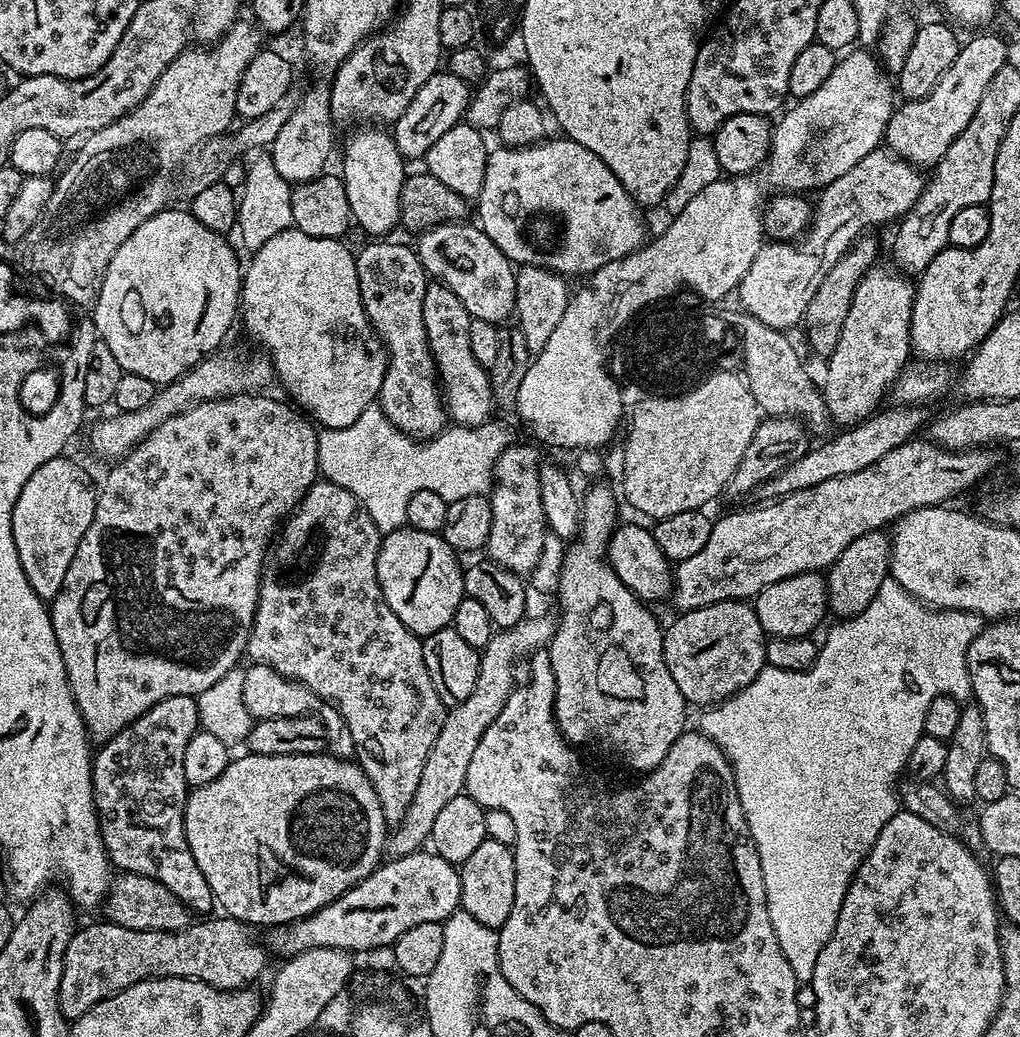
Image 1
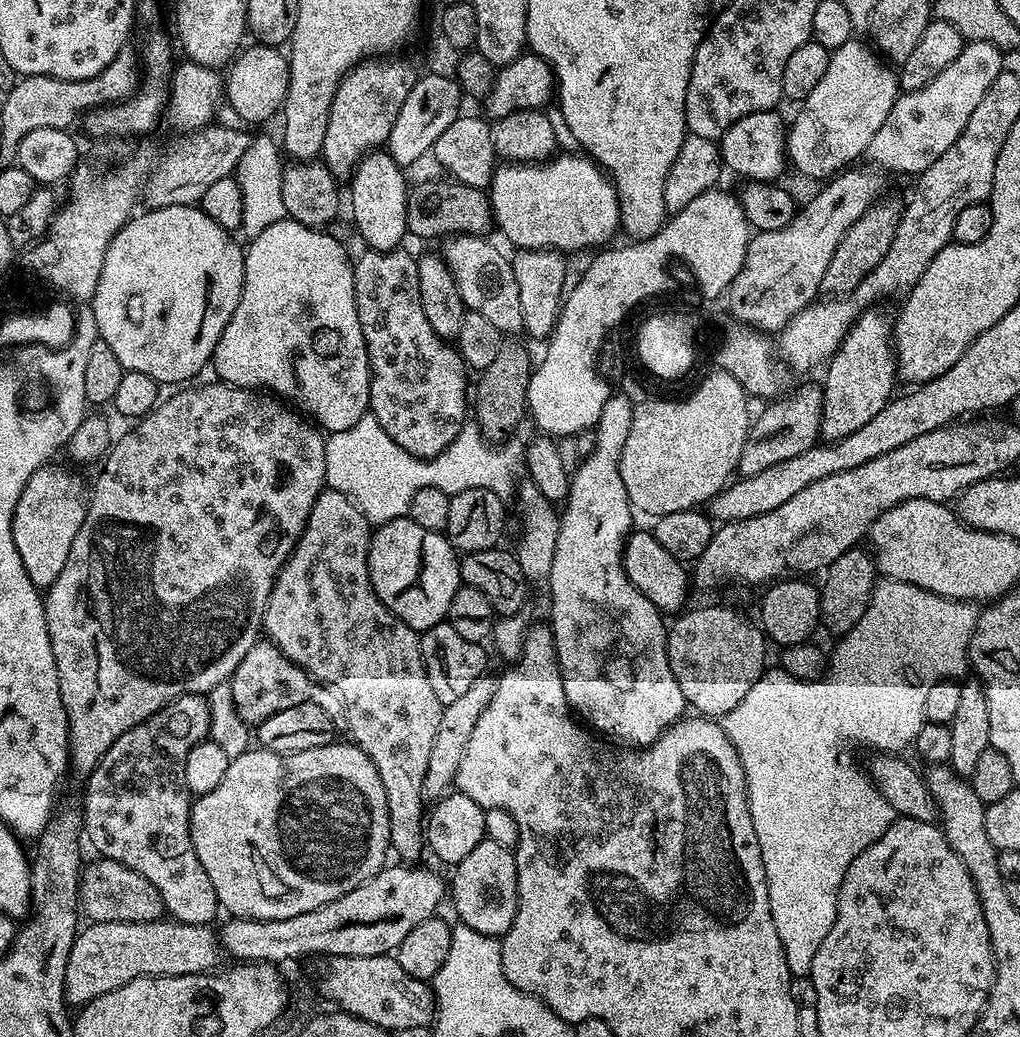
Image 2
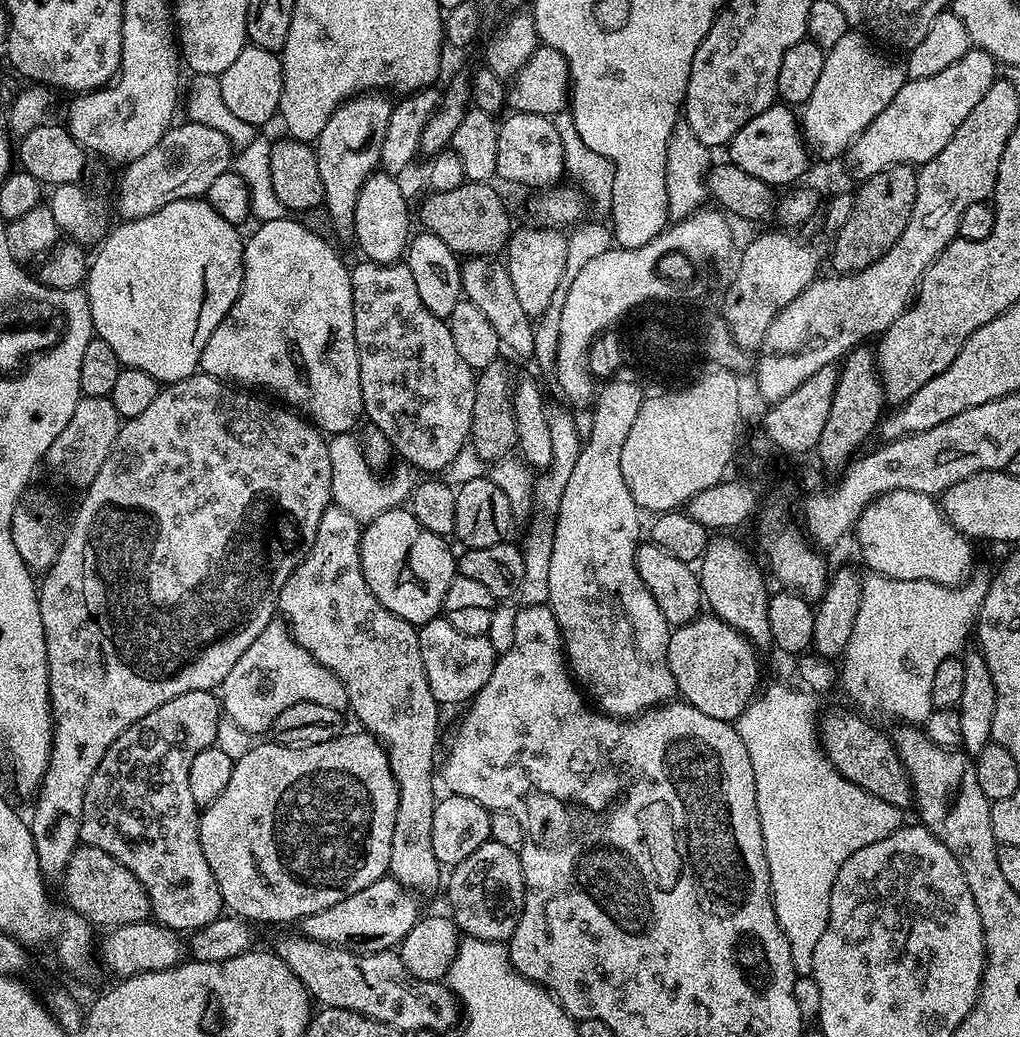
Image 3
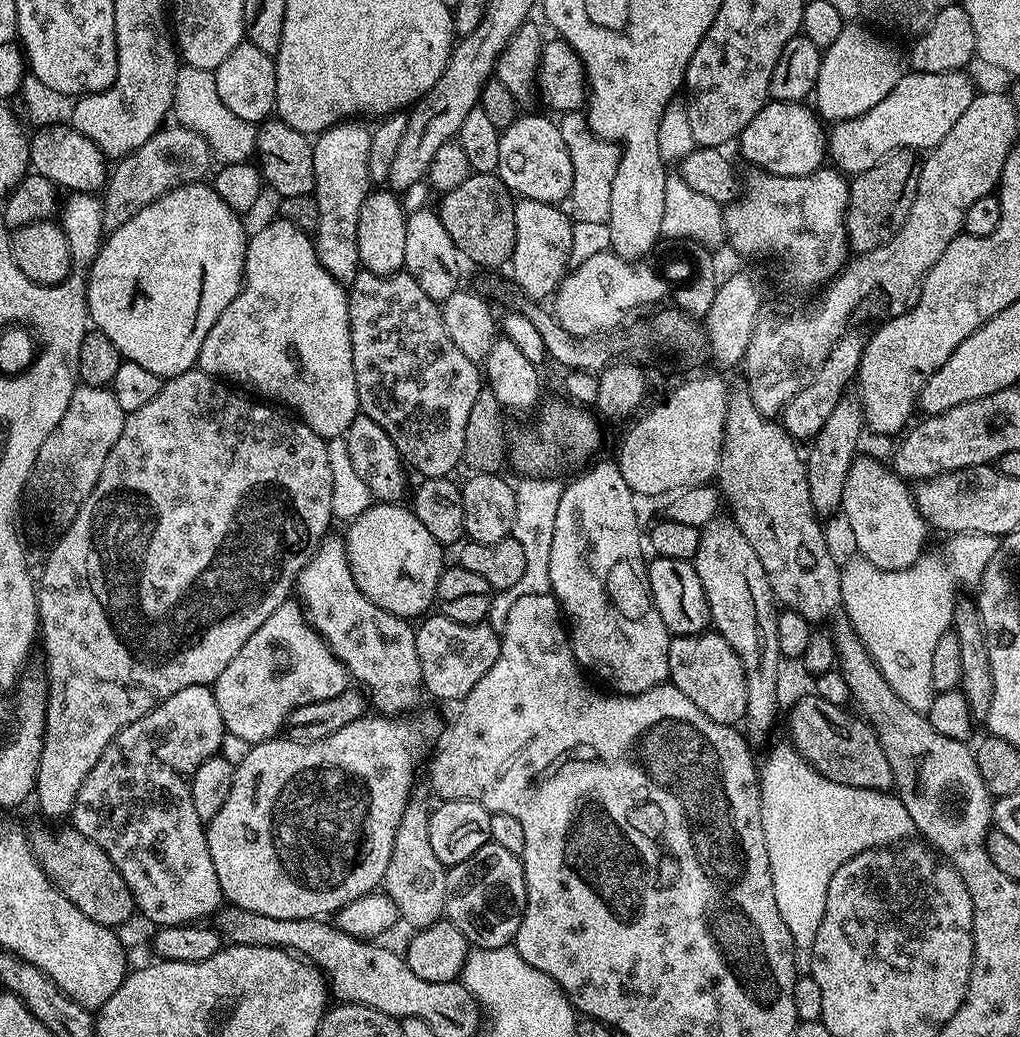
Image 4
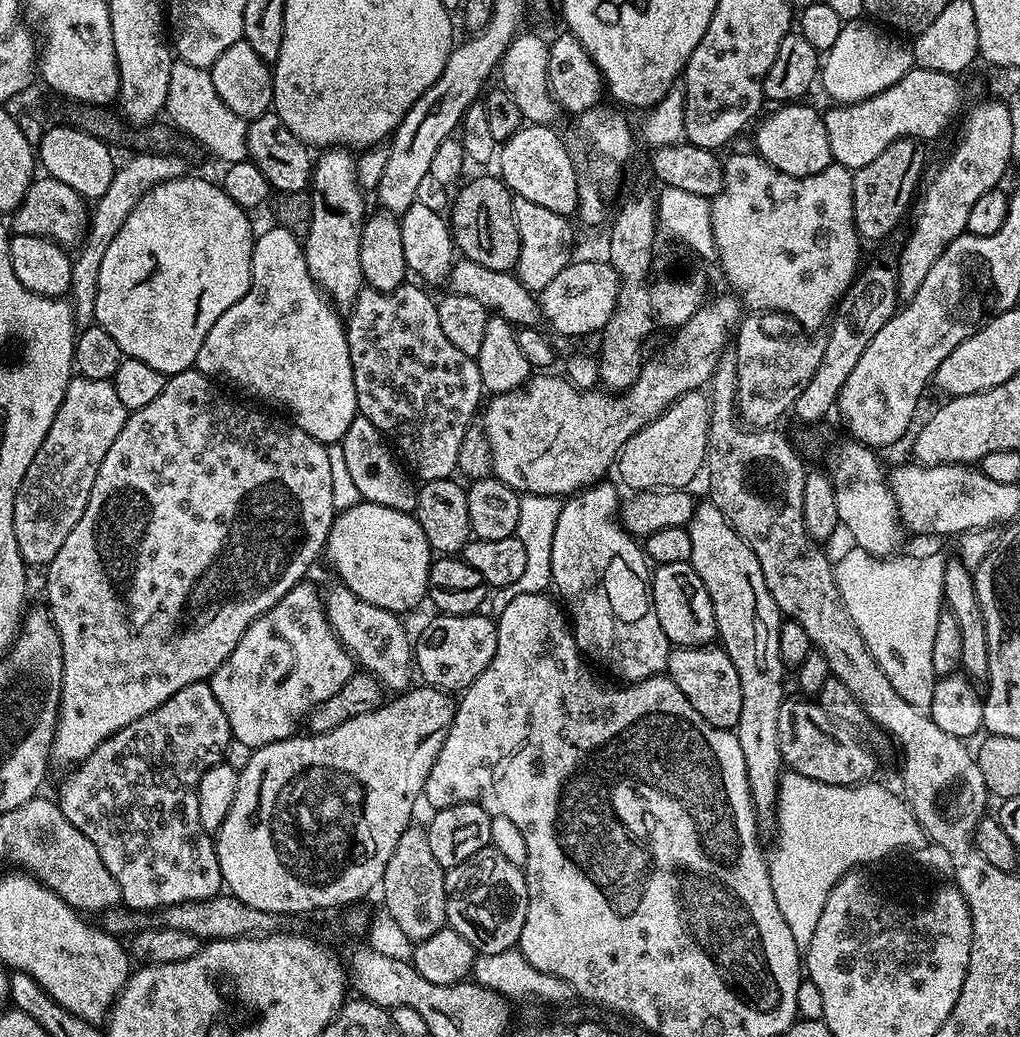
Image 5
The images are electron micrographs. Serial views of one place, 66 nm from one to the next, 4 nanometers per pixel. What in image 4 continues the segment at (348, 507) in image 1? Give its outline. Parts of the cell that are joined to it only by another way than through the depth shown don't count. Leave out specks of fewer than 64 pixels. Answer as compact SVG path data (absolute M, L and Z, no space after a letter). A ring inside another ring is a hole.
M329 534L321 540L320 549L314 554L314 558L310 558L310 562L296 579L294 592L312 629L328 643L332 653L342 661L351 679L366 693L371 707L373 704L377 713L390 717L411 713L408 711L419 702L420 696L425 695L413 625L408 625L411 623L403 616L395 616L374 606L374 602L370 602L370 598L366 598L362 590L358 590L358 582L354 582L354 574L350 574L348 555L339 535ZM419 798L409 800L402 814L402 822L398 822L398 834L394 834L394 850L390 858L390 866L386 866L386 874L382 881L383 891L396 904L401 921L409 924L409 929L419 930L430 926L444 916L444 899L446 898L446 865L434 858L434 849L430 847L430 804Z

